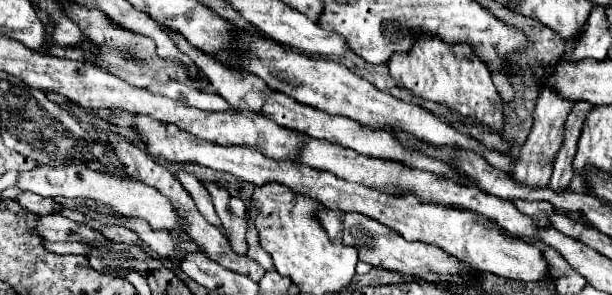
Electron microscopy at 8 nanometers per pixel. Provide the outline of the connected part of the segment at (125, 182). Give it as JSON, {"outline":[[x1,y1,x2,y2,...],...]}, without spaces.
{"outline":[[59,165,59,167,37,167,33,171,25,171,19,175,17,187,23,191,33,191,43,197,87,197,95,199,101,205,107,205,113,213,123,217,141,217,145,219,153,229,183,229,179,221,179,213,171,207,169,199,161,195,157,189,147,187,135,179,119,179,105,173,95,173,91,169,85,169,83,165]]}

